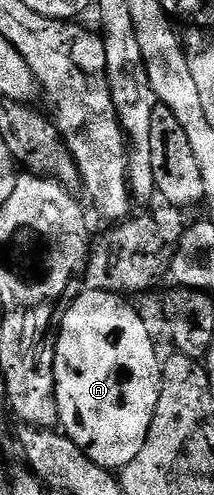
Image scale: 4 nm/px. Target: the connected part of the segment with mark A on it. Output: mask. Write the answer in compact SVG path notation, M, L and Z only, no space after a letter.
M82 290L81 294L74 299L73 304L65 311L65 316L61 319L61 330L57 332L57 352L53 362L53 372L55 373L55 397L59 405L59 417L61 418L59 427L64 434L69 436L79 449L95 465L110 469L120 469L126 467L131 461L135 461L135 453L143 449L143 441L147 441L147 433L151 429L151 417L155 413L155 405L159 401L161 392L161 363L157 359L157 347L153 344L153 339L149 336L149 327L141 320L141 315L132 307L132 302L126 301L120 295L103 293L102 291Z

